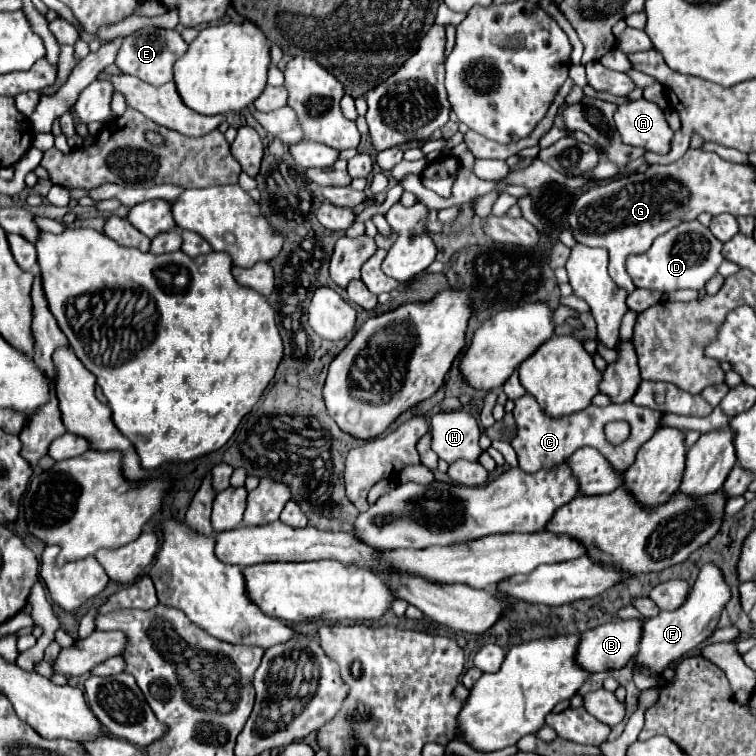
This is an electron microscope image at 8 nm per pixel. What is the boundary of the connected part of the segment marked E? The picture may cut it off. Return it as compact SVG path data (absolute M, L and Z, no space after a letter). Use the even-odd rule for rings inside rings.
M144 27L128 35L118 51L116 65L126 73L134 75L152 85L164 85L174 79L174 63L188 51L188 43L176 29L162 29L162 27Z

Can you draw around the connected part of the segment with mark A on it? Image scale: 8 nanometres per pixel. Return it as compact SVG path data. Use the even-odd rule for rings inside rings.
M646 99L628 101L618 107L614 115L622 141L634 147L642 147L650 153L666 155L672 147L674 131L670 129L664 111Z

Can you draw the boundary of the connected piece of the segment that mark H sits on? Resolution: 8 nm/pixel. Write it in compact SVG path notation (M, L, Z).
M460 409L460 411L440 411L432 415L432 449L436 455L448 463L458 459L478 461L482 449L476 443L480 439L480 427L476 419Z

